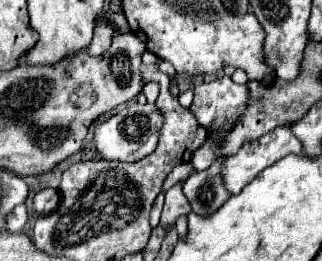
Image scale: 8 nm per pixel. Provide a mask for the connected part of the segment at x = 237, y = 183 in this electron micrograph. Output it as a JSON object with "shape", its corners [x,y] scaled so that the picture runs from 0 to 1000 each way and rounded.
{"shape":[[[863,483],[839,513],[789,544],[764,544],[739,590],[708,598],[696,621],[696,697],[720,743],[739,743],[770,697],[783,697],[820,644],[845,636],[894,590],[932,590],[938,552],[907,513],[901,483]]]}

